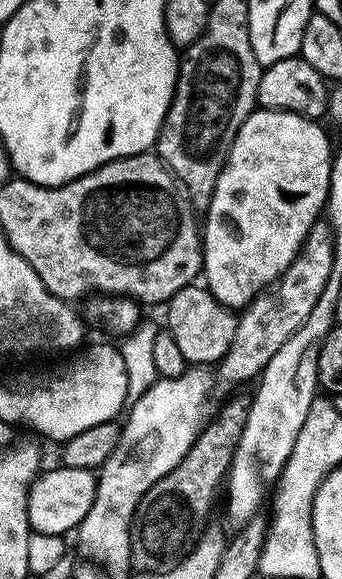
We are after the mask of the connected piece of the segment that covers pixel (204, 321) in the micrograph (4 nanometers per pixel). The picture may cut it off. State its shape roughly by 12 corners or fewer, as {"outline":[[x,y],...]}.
{"outline":[[202,285],[165,304],[187,364],[217,365],[238,315]]}

